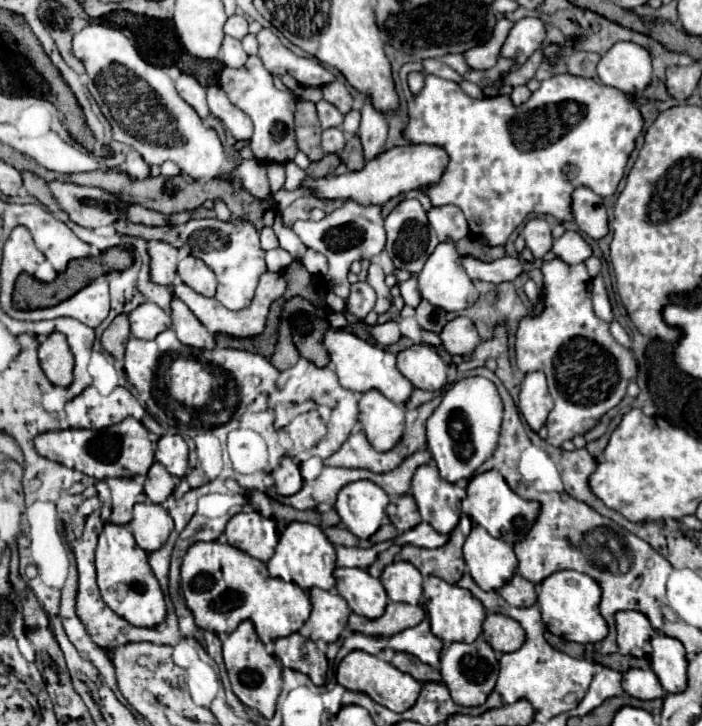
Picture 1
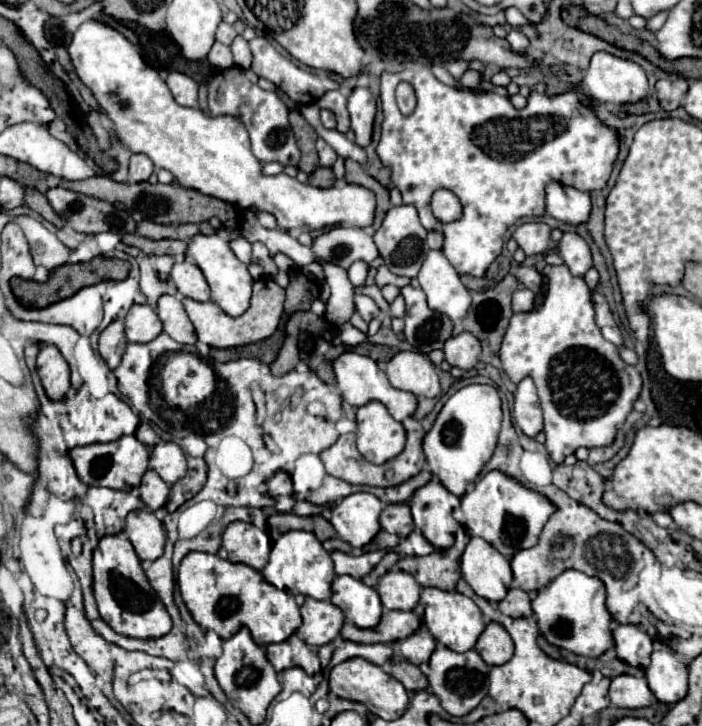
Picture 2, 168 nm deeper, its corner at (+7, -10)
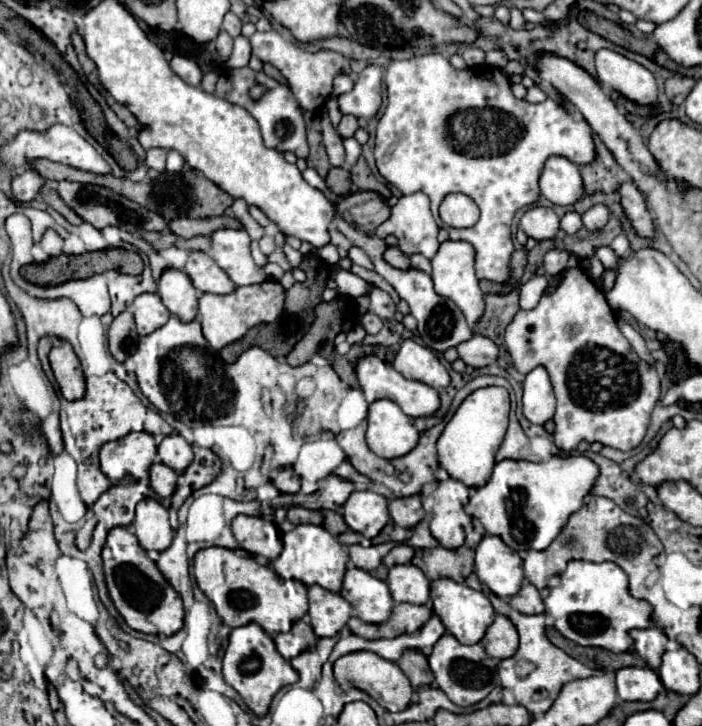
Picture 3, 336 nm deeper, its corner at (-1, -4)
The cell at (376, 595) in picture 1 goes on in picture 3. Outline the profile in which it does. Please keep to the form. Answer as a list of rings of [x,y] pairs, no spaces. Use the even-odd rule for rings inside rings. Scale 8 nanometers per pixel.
[[[349,566],[343,578],[341,596],[353,606],[355,616],[369,624],[381,624],[391,616],[393,598],[385,582],[365,570]]]

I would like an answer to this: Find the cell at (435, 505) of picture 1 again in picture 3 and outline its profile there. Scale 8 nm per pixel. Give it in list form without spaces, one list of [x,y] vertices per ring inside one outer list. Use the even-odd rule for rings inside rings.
[[[449,478],[445,482],[439,482],[429,496],[431,500],[425,496],[423,504],[431,516],[431,534],[443,548],[457,550],[465,542],[464,526],[472,522],[464,510],[469,501],[469,488],[463,482]]]

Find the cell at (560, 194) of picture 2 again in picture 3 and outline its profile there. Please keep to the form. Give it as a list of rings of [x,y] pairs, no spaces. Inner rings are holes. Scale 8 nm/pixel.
[[[563,156],[547,158],[539,176],[539,188],[549,202],[561,206],[573,204],[585,194],[579,166],[575,166],[571,160]]]

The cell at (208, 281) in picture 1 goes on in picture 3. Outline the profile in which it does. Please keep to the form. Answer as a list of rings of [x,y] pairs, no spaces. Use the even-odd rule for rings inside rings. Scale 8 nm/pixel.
[[[191,252],[189,262],[185,264],[183,272],[193,280],[193,286],[199,292],[211,292],[211,294],[231,294],[235,292],[233,280],[223,272],[215,260],[205,252]]]

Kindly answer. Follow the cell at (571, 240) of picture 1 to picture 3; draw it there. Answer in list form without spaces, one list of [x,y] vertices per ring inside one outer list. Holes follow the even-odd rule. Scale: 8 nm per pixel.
[[[595,204],[583,214],[583,226],[587,230],[599,230],[607,224],[607,220],[609,220],[609,208],[603,204]]]

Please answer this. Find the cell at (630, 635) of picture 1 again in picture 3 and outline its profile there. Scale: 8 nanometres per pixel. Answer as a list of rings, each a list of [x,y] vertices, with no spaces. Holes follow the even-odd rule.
[[[647,628],[647,630],[631,630],[631,636],[635,640],[635,650],[637,654],[647,662],[649,668],[659,670],[661,656],[667,650],[667,636],[657,630],[657,628]]]

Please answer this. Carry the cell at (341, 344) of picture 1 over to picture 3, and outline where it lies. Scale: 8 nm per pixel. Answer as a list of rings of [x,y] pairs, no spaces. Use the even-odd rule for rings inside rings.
[[[365,356],[357,362],[357,378],[359,378],[359,386],[365,392],[367,402],[375,402],[381,398],[387,398],[395,404],[401,406],[401,410],[413,418],[419,416],[431,416],[433,412],[439,410],[439,392],[423,382],[417,380],[407,380],[403,378],[391,364],[379,360],[377,356]]]

